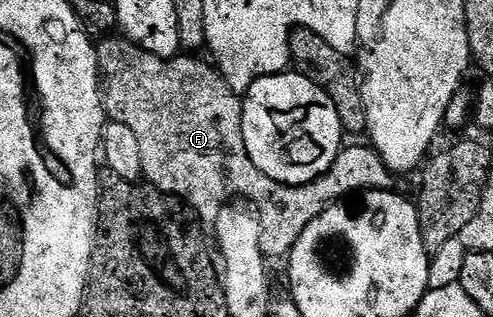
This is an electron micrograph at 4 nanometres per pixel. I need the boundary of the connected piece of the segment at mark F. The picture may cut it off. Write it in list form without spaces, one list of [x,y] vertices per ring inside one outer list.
[[[104,38],[96,44],[96,61],[100,67],[100,79],[102,81],[102,99],[104,101],[104,111],[109,121],[116,121],[128,126],[134,130],[134,134],[138,136],[138,143],[142,150],[142,166],[143,179],[155,186],[158,190],[169,192],[172,196],[179,196],[181,200],[187,202],[201,217],[215,218],[219,216],[220,209],[225,203],[224,200],[228,196],[228,192],[232,196],[241,196],[254,209],[255,215],[260,222],[260,245],[264,251],[265,257],[272,258],[272,256],[280,256],[280,258],[287,257],[291,252],[294,242],[298,242],[298,238],[302,234],[302,230],[306,230],[306,226],[310,226],[310,222],[314,222],[314,218],[318,218],[318,214],[322,214],[329,208],[330,205],[343,201],[345,198],[351,197],[353,194],[360,194],[371,192],[373,190],[392,190],[397,187],[397,177],[388,169],[386,162],[382,162],[382,158],[376,153],[375,148],[365,146],[365,148],[348,148],[349,146],[341,147],[338,158],[330,166],[330,170],[326,175],[319,176],[317,180],[311,180],[309,184],[279,184],[274,182],[274,178],[270,178],[266,174],[262,174],[262,170],[258,170],[254,166],[254,162],[248,156],[248,151],[244,145],[242,138],[242,114],[244,113],[244,105],[241,97],[237,92],[224,81],[223,76],[211,63],[203,64],[200,60],[191,60],[191,55],[177,54],[171,56],[168,60],[166,58],[158,58],[154,54],[150,54],[146,50],[142,50],[136,44],[132,43],[127,38]]]

